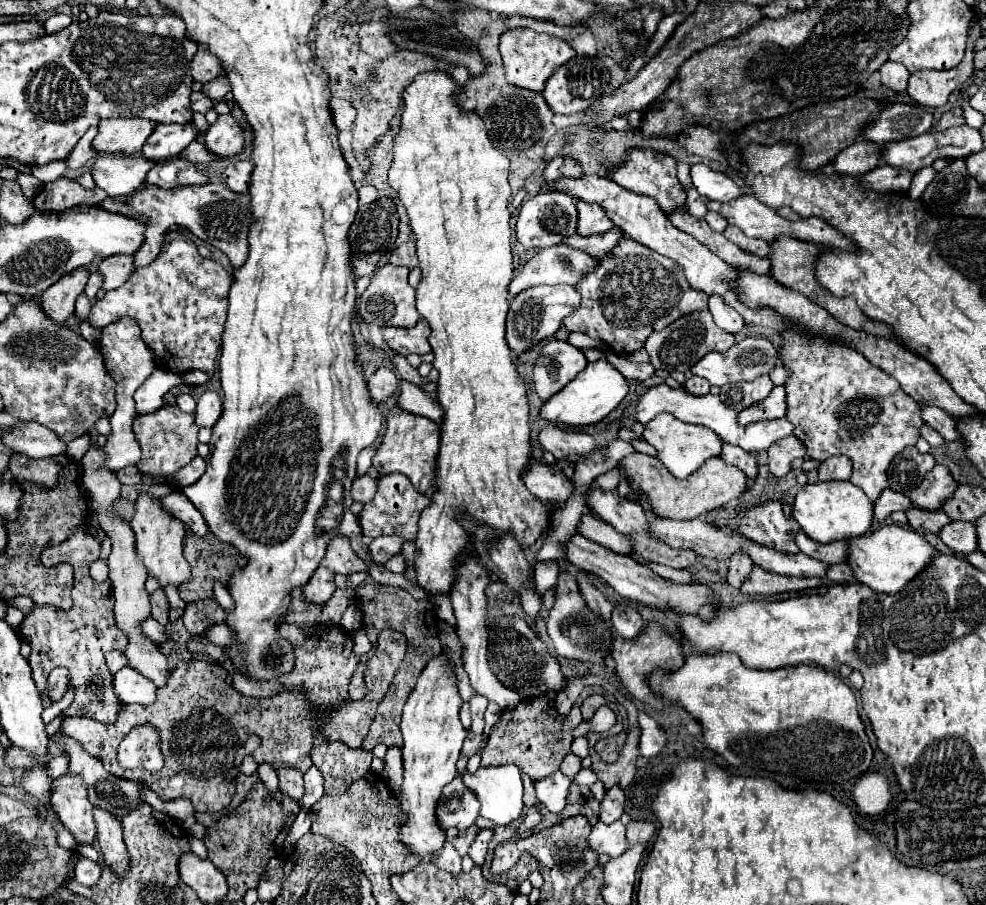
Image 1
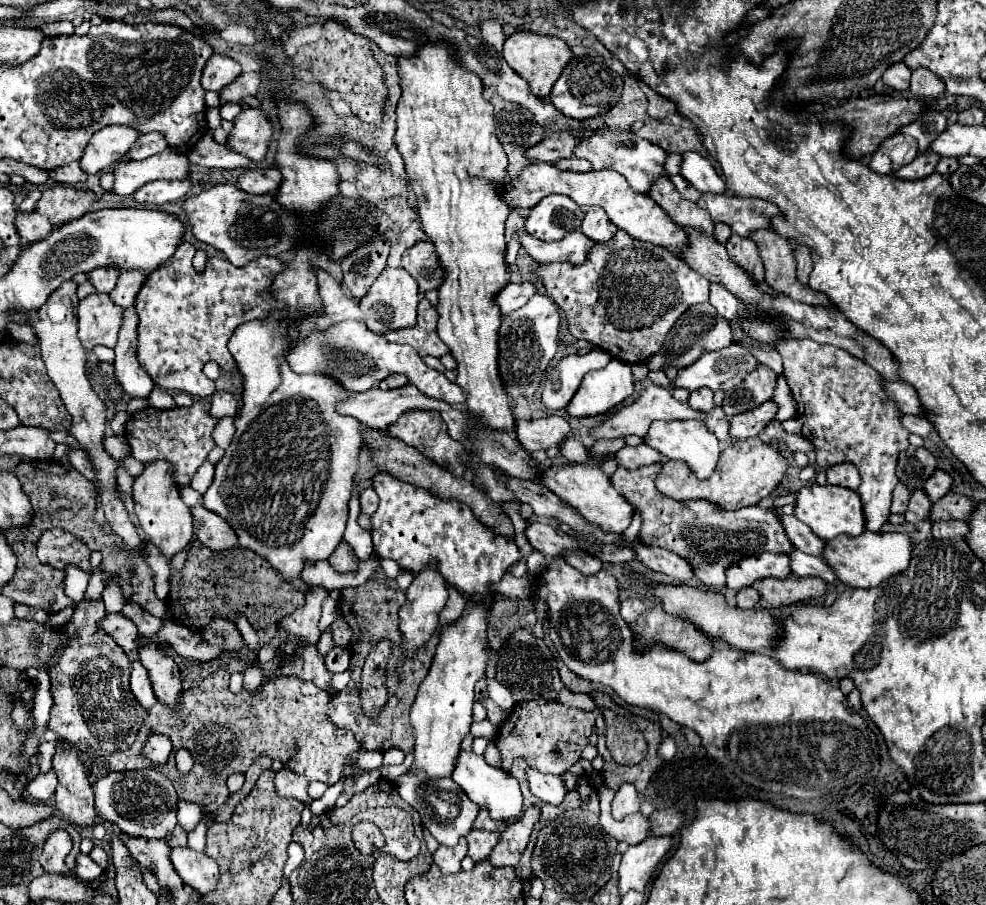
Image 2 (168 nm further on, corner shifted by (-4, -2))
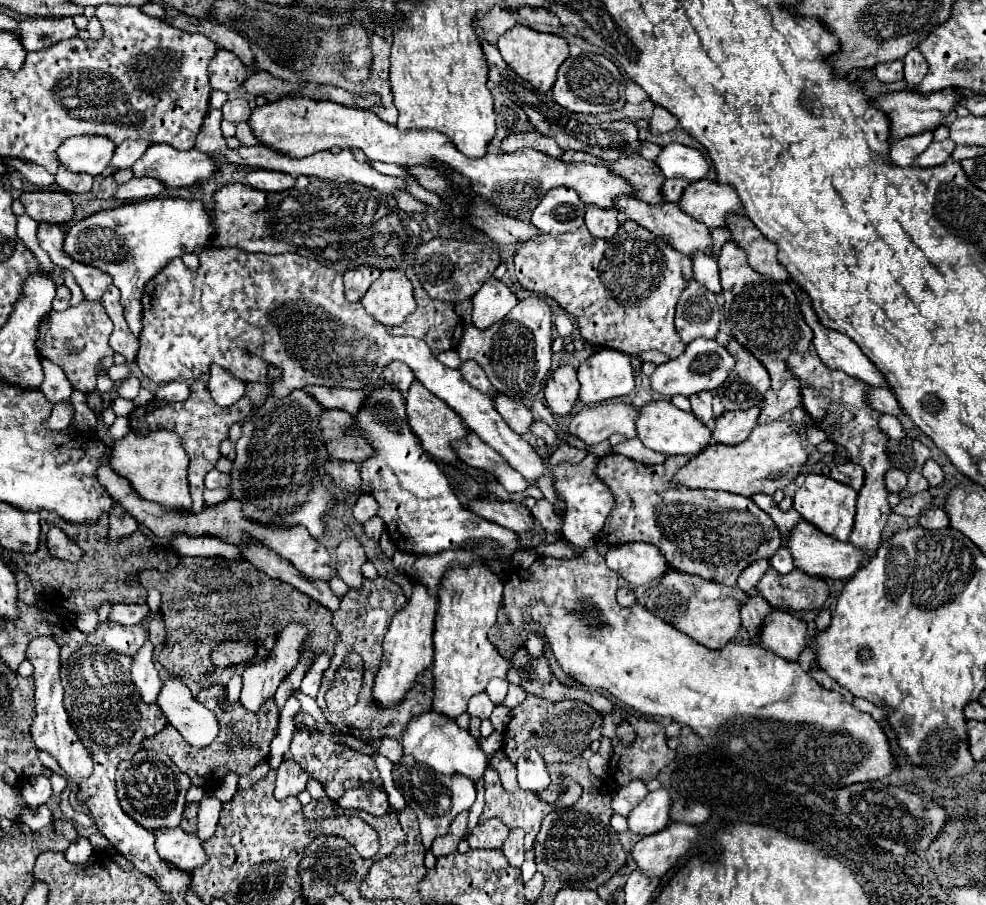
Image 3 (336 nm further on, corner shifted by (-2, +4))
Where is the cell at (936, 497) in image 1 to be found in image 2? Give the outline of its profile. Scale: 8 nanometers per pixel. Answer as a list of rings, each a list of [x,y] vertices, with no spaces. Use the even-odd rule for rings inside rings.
[[[936,470],[924,484],[924,492],[928,494],[930,502],[938,502],[942,496],[946,496],[952,488],[952,478],[944,470]]]

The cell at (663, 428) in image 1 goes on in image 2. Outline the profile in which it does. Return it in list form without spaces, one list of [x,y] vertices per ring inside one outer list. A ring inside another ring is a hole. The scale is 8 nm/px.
[[[700,420],[654,422],[650,426],[650,432],[644,438],[644,444],[656,448],[662,456],[666,456],[670,460],[686,462],[688,468],[694,470],[694,476],[698,476],[698,478],[708,478],[714,472],[718,456],[720,456],[720,442],[718,442],[718,438]]]

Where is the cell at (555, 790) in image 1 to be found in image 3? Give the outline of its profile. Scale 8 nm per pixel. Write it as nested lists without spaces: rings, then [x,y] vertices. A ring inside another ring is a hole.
[[[526,750],[516,762],[516,770],[518,770],[518,786],[522,790],[540,792],[548,788],[552,782],[546,770],[546,762],[540,758],[536,750]]]

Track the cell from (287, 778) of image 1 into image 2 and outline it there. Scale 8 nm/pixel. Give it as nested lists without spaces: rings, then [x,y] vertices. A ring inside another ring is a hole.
[[[282,768],[276,774],[276,792],[280,796],[290,796],[296,798],[304,804],[310,804],[310,796],[308,796],[308,778],[296,774],[294,770]]]

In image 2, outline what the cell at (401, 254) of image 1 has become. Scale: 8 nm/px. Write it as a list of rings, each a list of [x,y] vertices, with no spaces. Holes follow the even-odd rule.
[[[426,240],[416,242],[412,248],[404,250],[400,266],[414,276],[414,280],[420,286],[420,292],[426,292],[426,290],[432,290],[432,288],[436,290],[442,284],[444,272],[438,268],[440,264],[434,256],[432,244],[426,242]]]

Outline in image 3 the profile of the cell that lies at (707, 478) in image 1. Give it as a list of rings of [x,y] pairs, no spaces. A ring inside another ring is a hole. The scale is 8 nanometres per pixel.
[[[776,420],[770,424],[758,424],[748,440],[726,446],[712,444],[702,450],[694,460],[678,470],[674,482],[688,488],[706,488],[706,490],[724,490],[732,494],[752,496],[756,492],[774,494],[778,488],[786,488],[800,476],[800,468],[808,462],[808,452],[802,446],[800,430],[788,420]]]

